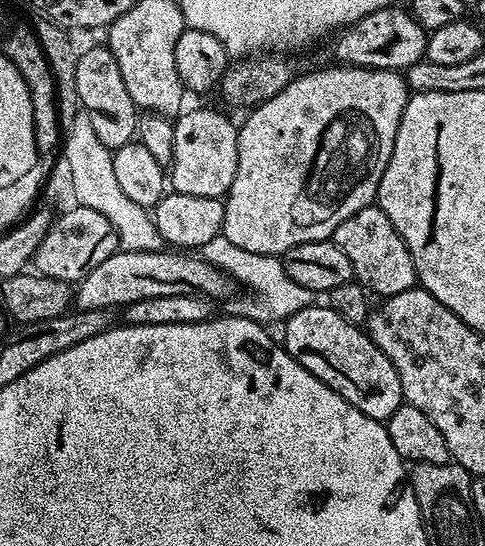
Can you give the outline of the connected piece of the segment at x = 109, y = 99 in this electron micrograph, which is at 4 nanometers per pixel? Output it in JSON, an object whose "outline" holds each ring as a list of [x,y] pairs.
{"outline":[[[99,44],[91,50],[83,49],[79,53],[76,60],[76,92],[79,102],[90,114],[92,128],[96,128],[96,140],[99,147],[116,151],[124,144],[135,141],[140,111],[132,100],[132,96],[128,96],[124,76],[120,76],[116,56],[112,56],[109,46]]]}

